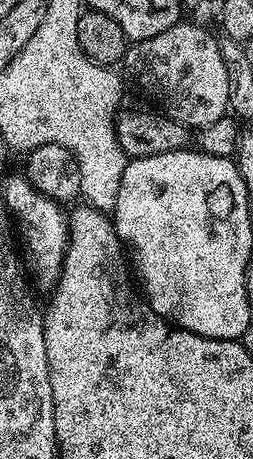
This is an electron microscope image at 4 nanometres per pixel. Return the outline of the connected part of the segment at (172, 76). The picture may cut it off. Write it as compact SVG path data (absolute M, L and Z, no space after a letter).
M182 22L163 30L163 34L155 34L155 38L138 40L130 43L125 49L123 61L123 76L129 80L149 100L154 100L156 107L164 115L171 117L175 122L185 125L190 130L209 128L211 122L226 119L230 111L229 106L229 79L227 66L223 66L221 45L217 38L213 38L207 29L197 24Z

